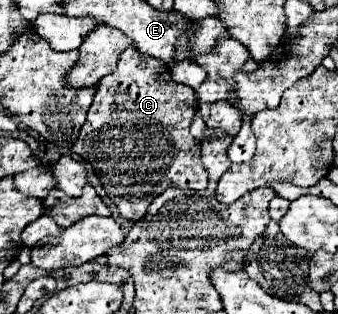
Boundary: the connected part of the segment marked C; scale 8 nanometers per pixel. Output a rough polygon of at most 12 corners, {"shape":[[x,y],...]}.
{"shape":[[129,46],[71,152],[137,222],[207,188],[195,92]]}

